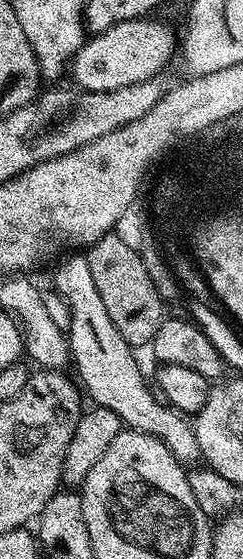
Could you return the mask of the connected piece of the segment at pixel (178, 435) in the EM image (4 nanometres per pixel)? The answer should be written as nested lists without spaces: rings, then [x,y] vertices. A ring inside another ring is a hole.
[[[85,256],[70,257],[59,263],[58,270],[54,273],[53,292],[64,300],[70,310],[68,340],[72,365],[73,368],[78,368],[77,380],[88,397],[90,392],[90,397],[94,400],[91,402],[99,409],[115,413],[125,428],[160,439],[164,447],[168,447],[168,451],[176,455],[178,461],[197,462],[200,454],[193,424],[177,409],[160,400],[153,388],[150,390],[146,386],[146,377],[134,358],[135,350],[126,342],[124,335],[116,331],[116,323],[112,323],[112,318],[100,299],[100,291],[96,291],[96,283],[92,279],[92,271],[88,271]]]

